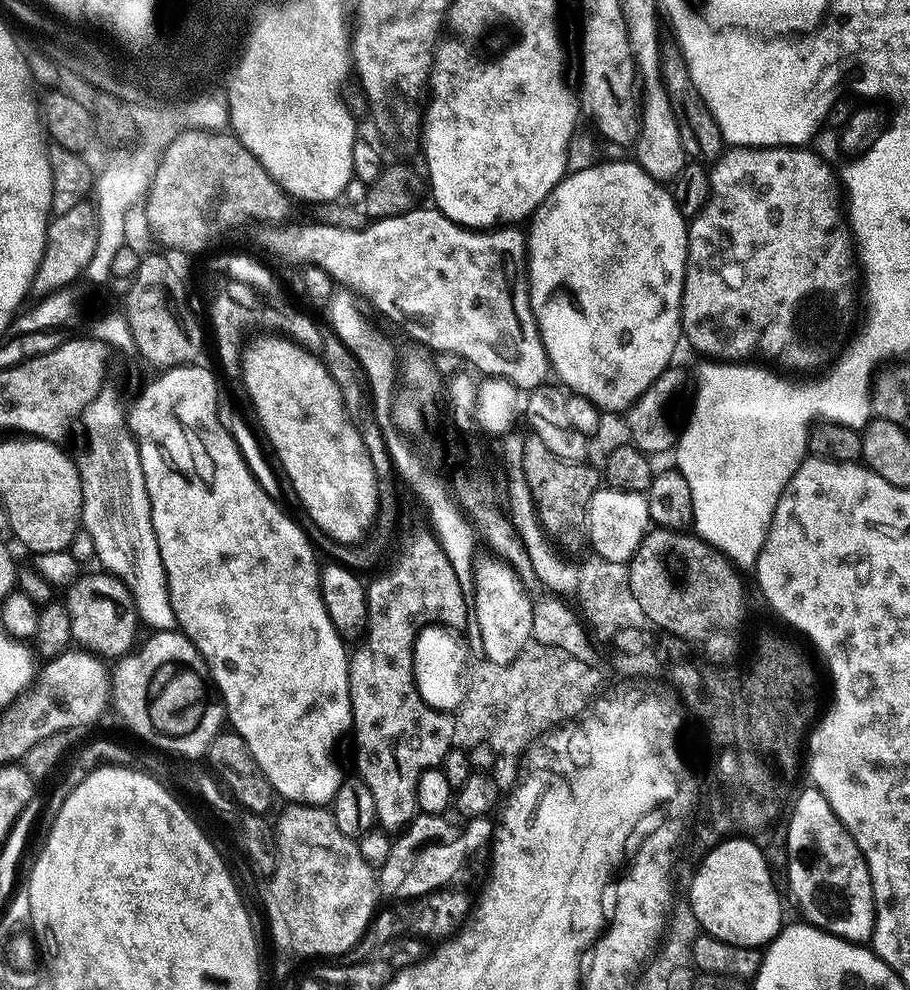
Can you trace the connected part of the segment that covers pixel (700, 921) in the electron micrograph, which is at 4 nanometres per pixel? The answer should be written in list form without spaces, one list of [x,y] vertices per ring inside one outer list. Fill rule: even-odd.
[[[729,838],[709,847],[705,852],[708,853],[705,854],[701,864],[699,861],[698,867],[692,874],[692,883],[688,886],[688,901],[697,925],[707,935],[718,938],[722,942],[730,942],[734,946],[760,948],[771,944],[782,927],[782,921],[780,921],[781,893],[770,878],[764,848],[749,840]]]

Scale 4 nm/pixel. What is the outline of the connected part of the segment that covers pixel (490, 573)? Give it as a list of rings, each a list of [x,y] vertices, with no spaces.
[[[496,558],[490,560],[489,564],[481,563],[475,571],[474,624],[476,620],[480,631],[479,651],[493,660],[503,661],[512,657],[528,636],[534,600],[511,568]]]

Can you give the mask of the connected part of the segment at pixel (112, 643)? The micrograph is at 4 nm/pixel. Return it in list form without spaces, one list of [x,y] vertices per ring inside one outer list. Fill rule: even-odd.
[[[95,570],[87,576],[81,575],[67,589],[66,603],[70,616],[72,639],[77,645],[108,662],[127,656],[137,647],[136,631],[142,628],[140,615],[130,590],[112,573]]]

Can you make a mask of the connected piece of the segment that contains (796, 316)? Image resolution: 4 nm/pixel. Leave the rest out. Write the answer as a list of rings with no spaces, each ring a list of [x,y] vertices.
[[[801,146],[799,148],[737,148],[729,147],[724,155],[711,165],[710,179],[712,182],[712,192],[708,195],[708,201],[704,203],[704,209],[697,216],[691,217],[688,225],[688,261],[684,271],[684,289],[682,290],[682,302],[680,303],[680,330],[685,341],[692,343],[692,348],[696,352],[701,352],[701,357],[717,358],[726,362],[748,362],[753,358],[763,358],[768,360],[781,360],[784,364],[789,364],[792,368],[812,368],[815,364],[820,364],[824,360],[824,355],[828,352],[828,331],[832,328],[832,311],[843,302],[848,296],[848,291],[852,288],[852,268],[854,272],[854,241],[850,235],[850,229],[846,223],[845,213],[842,211],[842,192],[838,187],[838,180],[832,177],[832,172],[828,169],[828,164],[820,156],[815,156],[811,152],[811,147]]]

